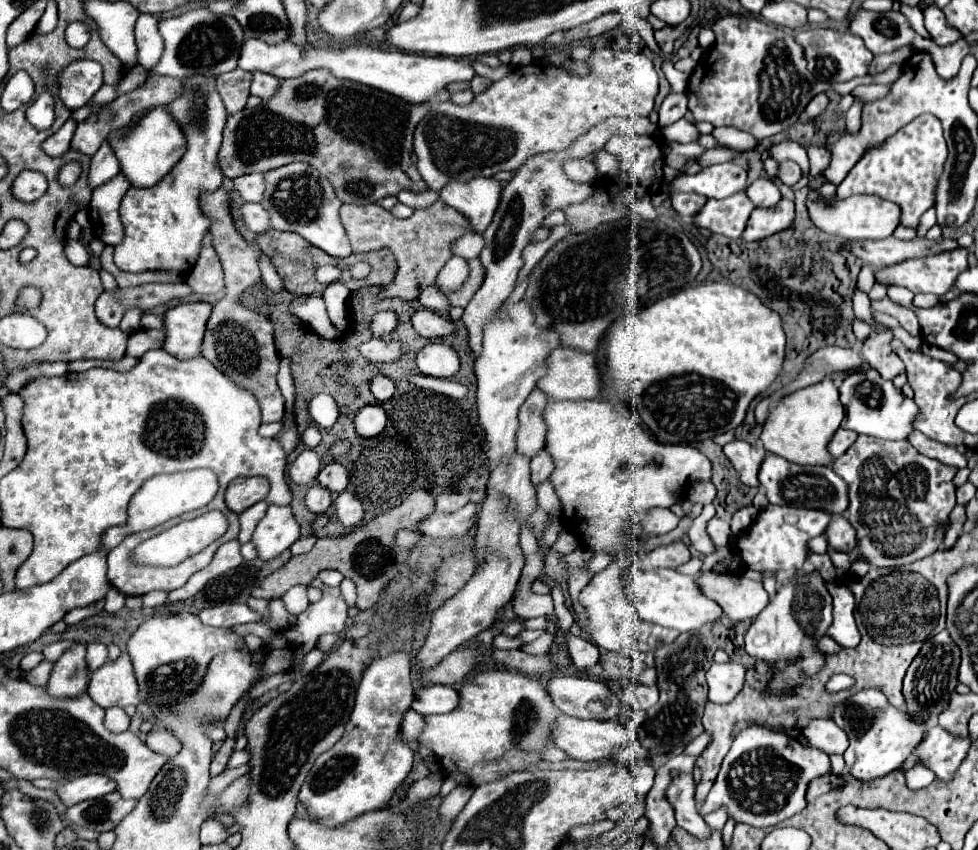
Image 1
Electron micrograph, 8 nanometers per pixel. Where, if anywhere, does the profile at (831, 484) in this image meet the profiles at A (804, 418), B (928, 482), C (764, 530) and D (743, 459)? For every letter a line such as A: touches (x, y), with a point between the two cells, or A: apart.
A: touches (795, 462)
B: touches (847, 486)
C: touches (802, 507)
D: touches (759, 471)

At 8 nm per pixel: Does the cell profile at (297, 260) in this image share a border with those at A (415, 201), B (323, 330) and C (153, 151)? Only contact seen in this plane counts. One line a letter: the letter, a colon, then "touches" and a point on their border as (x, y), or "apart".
A: apart
B: touches (309, 295)
C: apart

